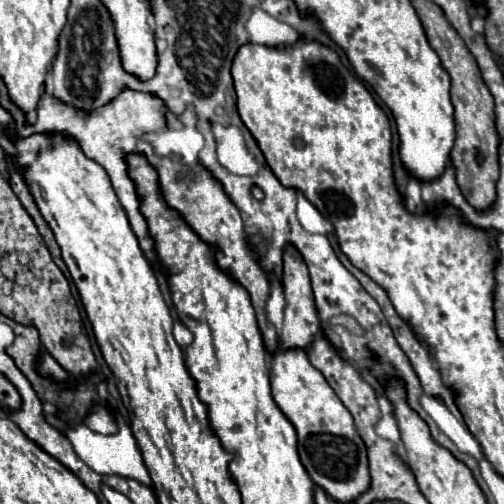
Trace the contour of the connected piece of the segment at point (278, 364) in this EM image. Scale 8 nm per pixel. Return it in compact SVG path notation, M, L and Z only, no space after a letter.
M277 349L271 357L273 399L297 431L297 449L309 477L325 493L341 503L351 503L369 489L367 453L361 437L353 429L353 417L333 393L323 373L311 365L305 349Z

